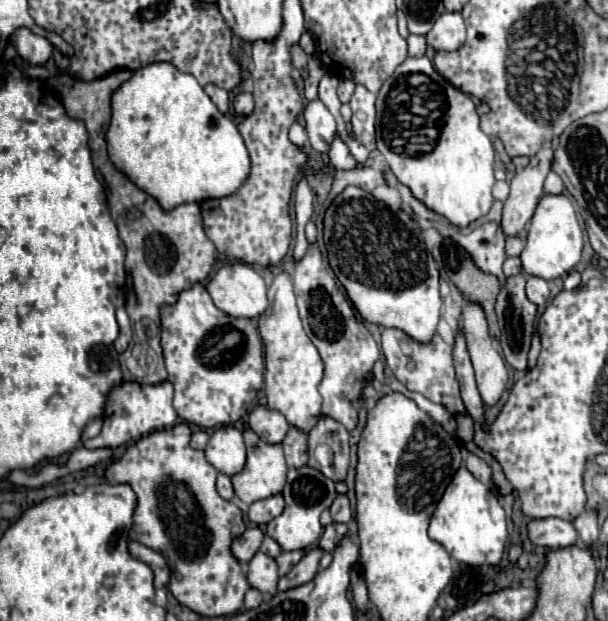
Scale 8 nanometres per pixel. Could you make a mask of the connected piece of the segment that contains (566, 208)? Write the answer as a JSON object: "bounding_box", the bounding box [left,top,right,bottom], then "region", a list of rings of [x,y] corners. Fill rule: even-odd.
{"bounding_box":[520,195,582,279],"region":[[[544,195],[530,221],[528,237],[526,237],[526,247],[520,255],[522,267],[526,275],[536,275],[542,279],[556,279],[568,271],[574,269],[574,265],[582,257],[582,229],[576,219],[576,211],[568,195]]]}

